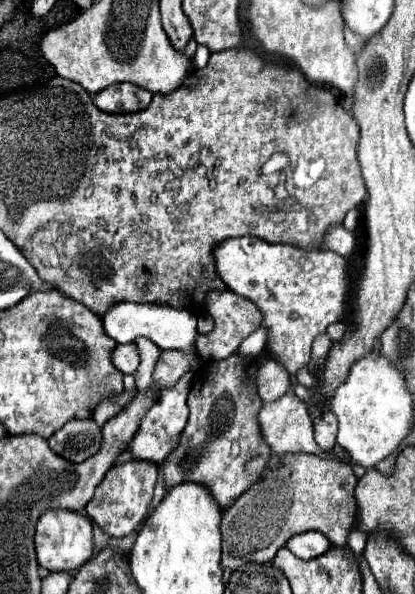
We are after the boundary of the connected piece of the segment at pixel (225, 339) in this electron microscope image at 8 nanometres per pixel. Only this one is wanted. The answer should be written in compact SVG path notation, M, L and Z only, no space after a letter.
M231 290L225 292L213 292L207 296L207 312L211 314L215 328L213 332L201 336L201 342L197 342L203 360L221 360L233 354L241 340L247 338L251 332L255 332L261 326L261 314L257 314L257 306L250 300L233 294Z

